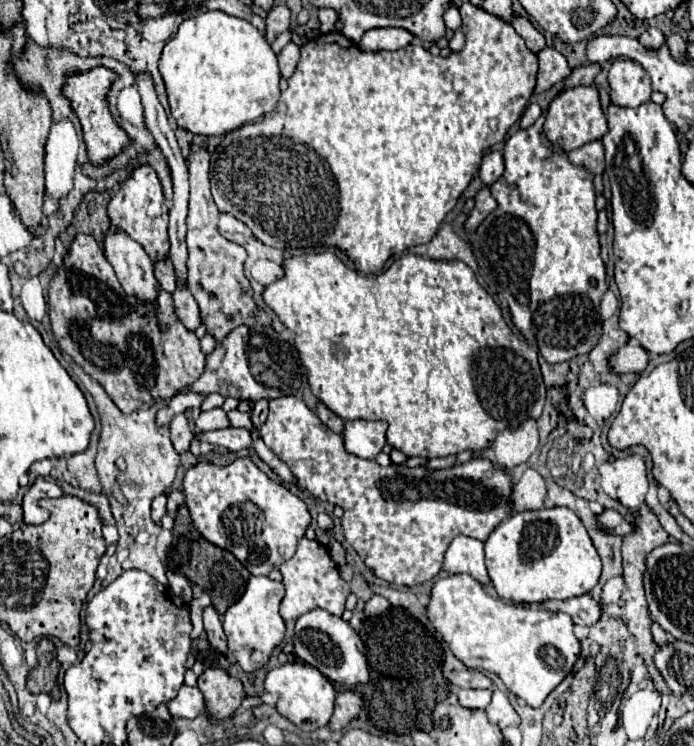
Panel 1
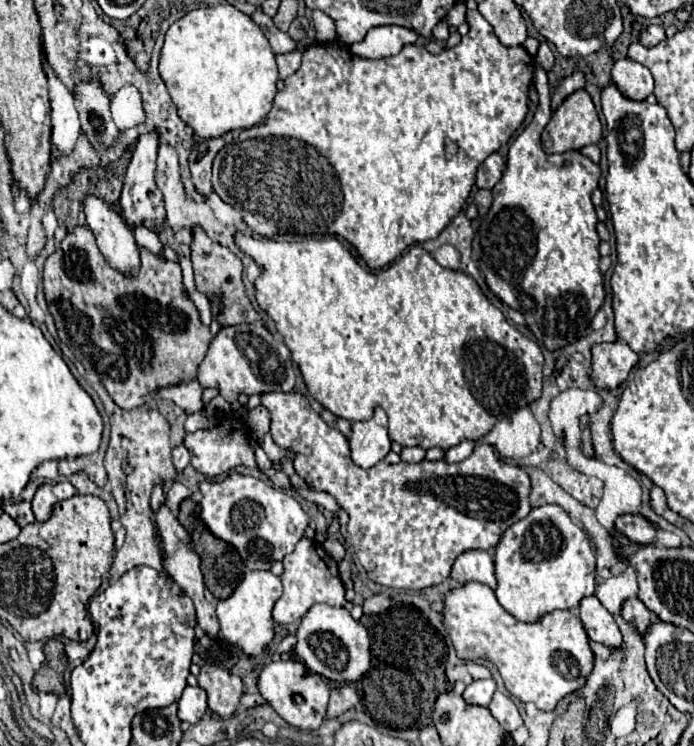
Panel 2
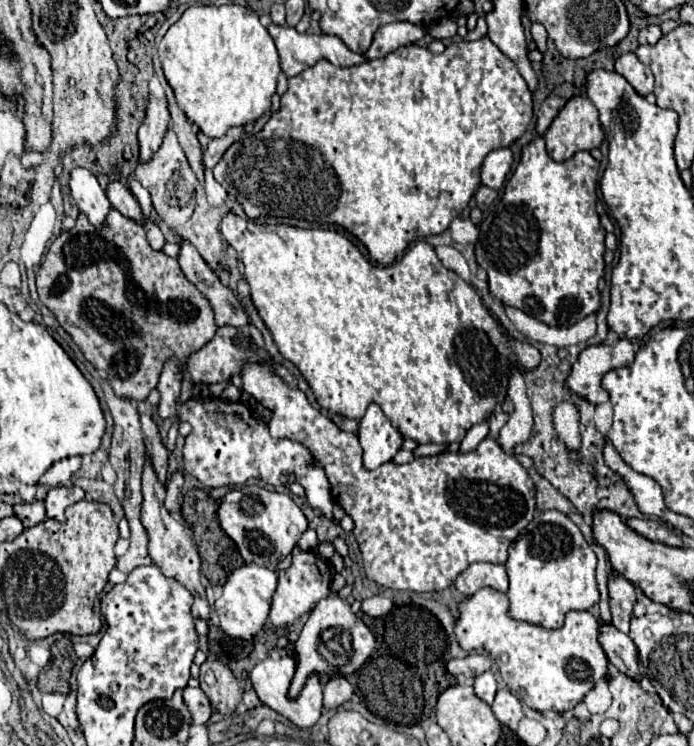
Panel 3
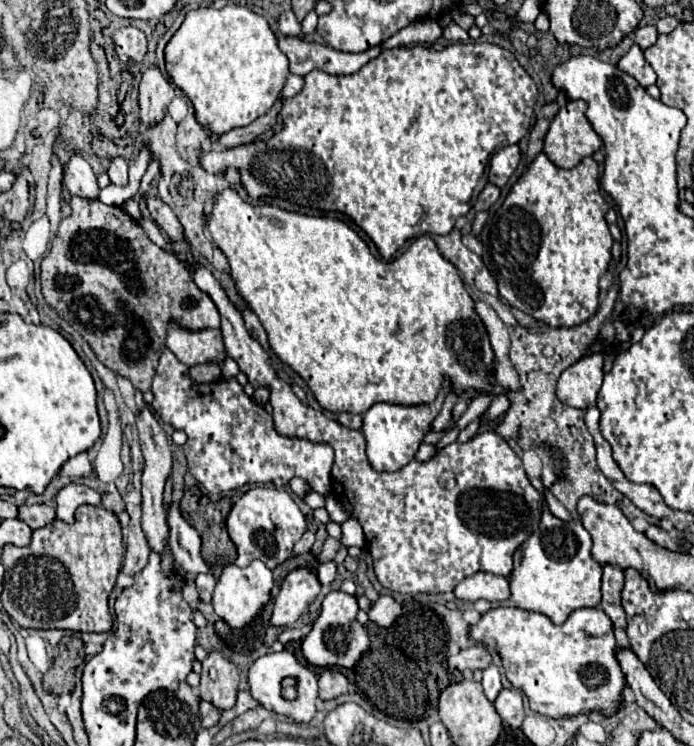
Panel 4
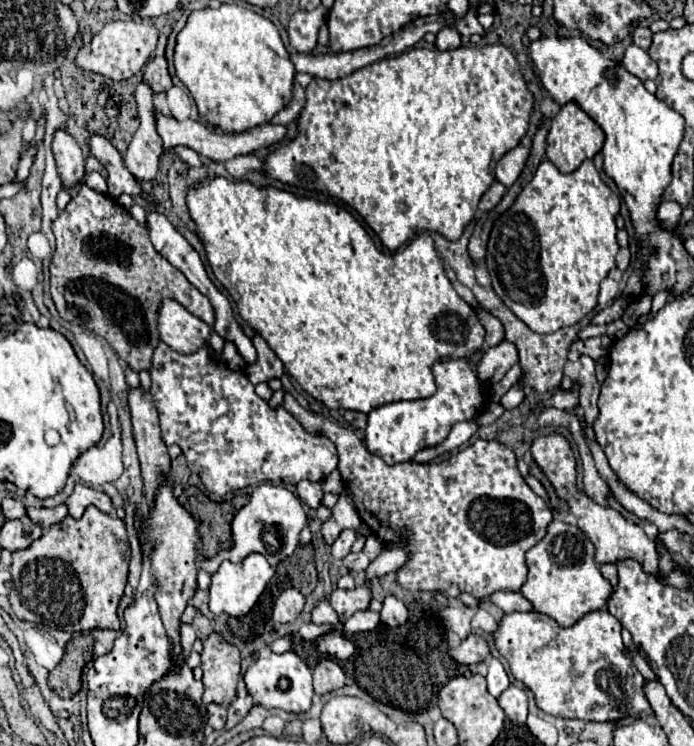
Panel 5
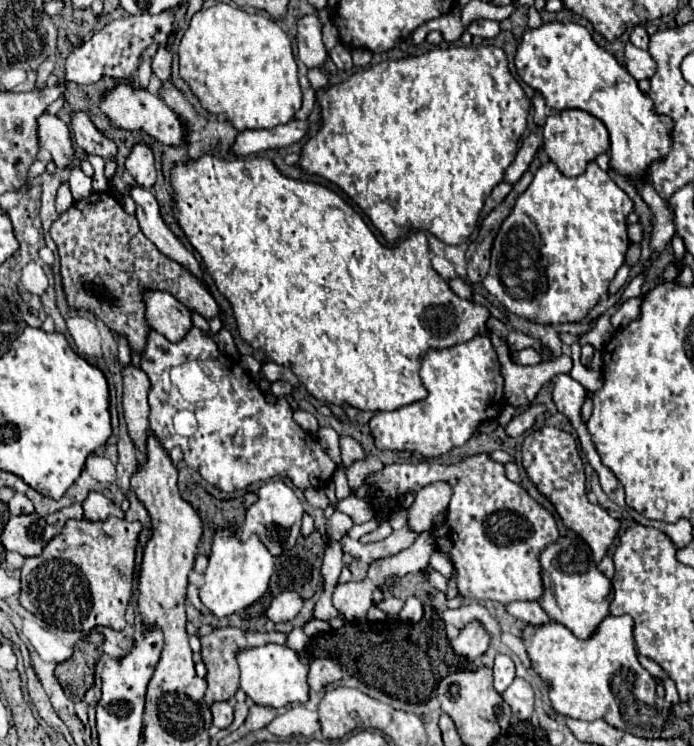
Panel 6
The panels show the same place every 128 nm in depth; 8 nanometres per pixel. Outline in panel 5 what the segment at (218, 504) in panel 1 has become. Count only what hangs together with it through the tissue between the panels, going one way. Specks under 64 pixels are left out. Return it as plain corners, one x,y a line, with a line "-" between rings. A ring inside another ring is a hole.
260,484
252,490
248,502
232,520
232,554
242,562
248,554
258,552
270,562
270,566
276,566
296,550
298,536
306,524
308,520
302,502
290,490
276,484

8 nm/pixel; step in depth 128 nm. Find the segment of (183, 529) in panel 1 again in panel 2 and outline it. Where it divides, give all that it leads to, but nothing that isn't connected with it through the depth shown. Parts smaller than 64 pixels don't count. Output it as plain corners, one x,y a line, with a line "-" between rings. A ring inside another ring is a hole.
190,498
180,504
178,520
186,528
186,532
190,534
190,540
194,544
194,552
200,556
200,568
202,568
202,574
204,574
206,588
216,596
216,600
228,598
234,592
234,588
240,584
242,576
244,576
244,564
242,564
238,552
236,552
236,548
232,548
230,544
226,544
224,540
220,540
220,538
212,536
212,532
208,532
208,528
200,520
198,504
192,502

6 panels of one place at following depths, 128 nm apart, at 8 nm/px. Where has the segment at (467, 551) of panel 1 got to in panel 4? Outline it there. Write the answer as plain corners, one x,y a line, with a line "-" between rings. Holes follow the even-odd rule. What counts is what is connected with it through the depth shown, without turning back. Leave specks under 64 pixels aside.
476,572
474,576
464,578
454,588
456,598
460,600
478,600
484,598
488,602
506,602
508,600
508,580
504,576
496,576
490,572

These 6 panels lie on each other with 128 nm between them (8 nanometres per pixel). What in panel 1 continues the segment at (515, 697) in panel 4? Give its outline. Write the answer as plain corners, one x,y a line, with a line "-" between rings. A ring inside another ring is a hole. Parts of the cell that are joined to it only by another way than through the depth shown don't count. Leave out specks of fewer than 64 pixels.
500,690
492,692
492,702
486,708
486,716
492,724
506,728
506,726
518,726
520,724
520,716
516,714
516,710
512,708
508,696

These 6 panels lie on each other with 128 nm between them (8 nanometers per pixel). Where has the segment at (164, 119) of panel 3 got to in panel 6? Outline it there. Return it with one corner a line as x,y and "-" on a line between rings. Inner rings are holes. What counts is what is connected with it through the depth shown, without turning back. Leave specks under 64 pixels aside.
164,46
158,48
156,56
152,58
152,72
162,80
170,80
170,64
172,64
172,52
168,52

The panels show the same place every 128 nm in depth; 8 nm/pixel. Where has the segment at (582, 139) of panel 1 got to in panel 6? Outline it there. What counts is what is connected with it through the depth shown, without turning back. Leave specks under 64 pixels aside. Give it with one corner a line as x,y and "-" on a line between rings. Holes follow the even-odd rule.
562,110
546,120
542,148
548,154
548,158
556,162
558,170
564,176
580,176
590,160
594,160
602,152
608,152
610,136
606,126
592,114
584,110

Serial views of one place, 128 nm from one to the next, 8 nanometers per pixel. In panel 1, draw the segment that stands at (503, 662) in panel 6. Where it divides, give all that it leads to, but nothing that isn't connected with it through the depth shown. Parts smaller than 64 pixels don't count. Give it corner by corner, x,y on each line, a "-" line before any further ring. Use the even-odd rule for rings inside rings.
458,690
458,702
464,708
472,710
484,710
490,704
492,690

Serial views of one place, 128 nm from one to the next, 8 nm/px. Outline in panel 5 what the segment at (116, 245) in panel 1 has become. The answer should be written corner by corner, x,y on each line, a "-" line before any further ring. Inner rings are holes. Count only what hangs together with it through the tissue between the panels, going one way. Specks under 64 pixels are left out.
58,130
54,134
52,150
54,150
54,158
58,164
58,172
60,172
64,188
70,190
78,186
86,176
86,160
76,140
68,132

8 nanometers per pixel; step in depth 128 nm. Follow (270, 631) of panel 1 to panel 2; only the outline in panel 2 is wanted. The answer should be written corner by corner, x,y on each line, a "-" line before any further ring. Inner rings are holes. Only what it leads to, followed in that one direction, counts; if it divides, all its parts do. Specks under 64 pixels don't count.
252,570
244,574
244,580
232,592
228,600
218,600
216,616
220,620
220,630
224,640
238,646
246,656
258,656
272,640
276,622
272,618
272,608
282,596
282,582
270,570

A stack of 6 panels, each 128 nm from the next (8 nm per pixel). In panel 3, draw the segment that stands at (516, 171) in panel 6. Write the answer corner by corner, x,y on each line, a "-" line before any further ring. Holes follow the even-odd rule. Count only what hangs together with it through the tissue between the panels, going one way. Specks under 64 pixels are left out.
500,148
500,150
492,150
482,166
480,166
480,180
484,186
500,190
508,172
512,166
512,152
510,148

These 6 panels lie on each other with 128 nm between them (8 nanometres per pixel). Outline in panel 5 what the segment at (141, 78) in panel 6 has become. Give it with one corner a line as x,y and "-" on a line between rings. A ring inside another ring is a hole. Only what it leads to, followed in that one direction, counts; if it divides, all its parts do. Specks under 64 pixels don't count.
138,84
134,94
136,94
136,104
138,104
140,126
134,132
134,138
128,146
124,162
136,180
146,182
146,180
152,180
156,176
160,156
167,150
162,150
162,140
156,132
152,90
146,84
-
176,146
170,148
168,151
178,156
182,156
182,160
184,160
186,164
190,164
190,166
202,166
202,164
204,164
204,162
202,162
202,158
200,158
200,154
198,154
196,150
188,148
188,146

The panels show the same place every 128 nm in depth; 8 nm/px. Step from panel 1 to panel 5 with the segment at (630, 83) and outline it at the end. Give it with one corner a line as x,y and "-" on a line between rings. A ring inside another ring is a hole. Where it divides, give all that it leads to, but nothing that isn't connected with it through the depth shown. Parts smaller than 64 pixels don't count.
630,44
626,48
626,54
622,58
622,66
632,72
634,76
638,76
642,82
644,80
654,80
658,76
658,66
656,62
648,56
646,50
638,48
636,44

